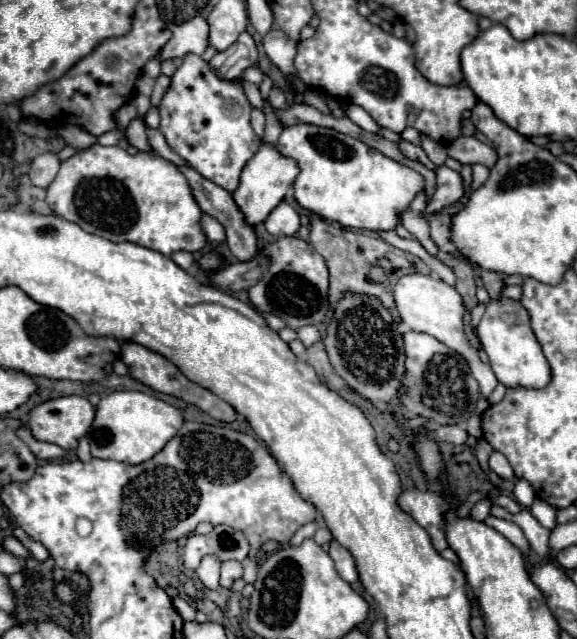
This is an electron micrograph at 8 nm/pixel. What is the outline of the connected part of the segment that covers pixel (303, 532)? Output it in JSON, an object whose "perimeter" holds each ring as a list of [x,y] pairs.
{"perimeter":[[[310,522],[310,524],[304,524],[294,536],[292,536],[292,540],[288,542],[290,546],[300,546],[306,538],[310,538],[314,532],[316,532],[316,528],[318,528],[318,524],[316,522]]]}

